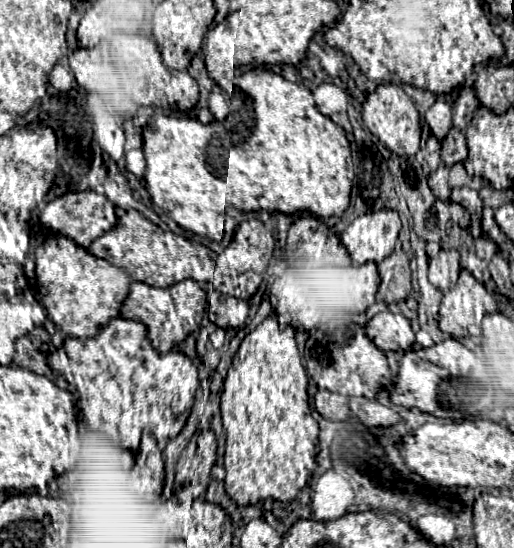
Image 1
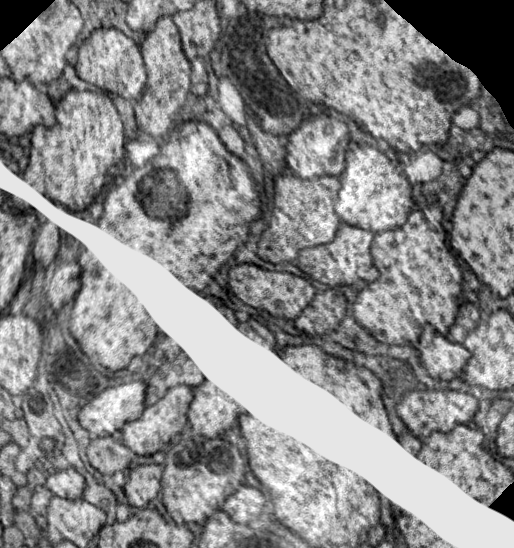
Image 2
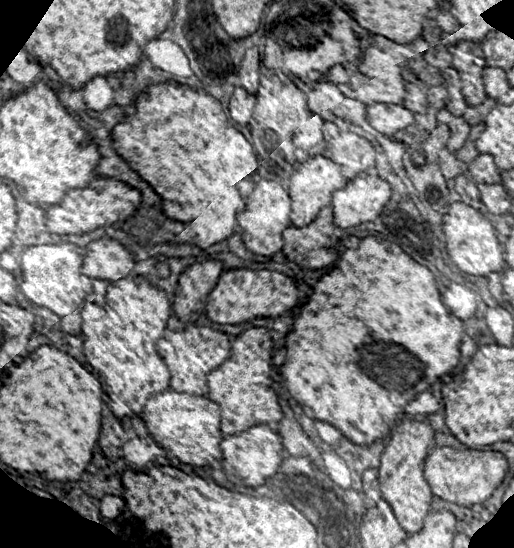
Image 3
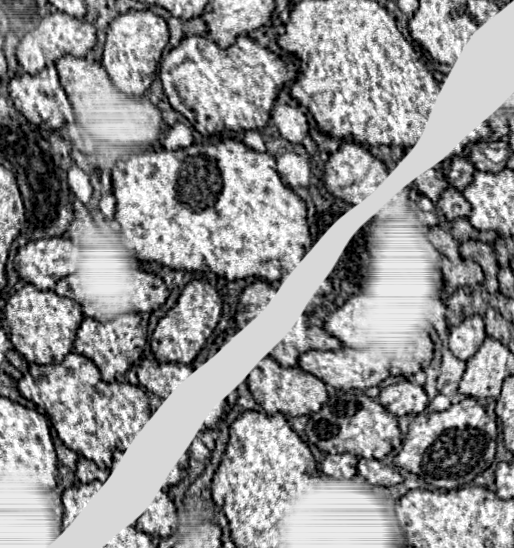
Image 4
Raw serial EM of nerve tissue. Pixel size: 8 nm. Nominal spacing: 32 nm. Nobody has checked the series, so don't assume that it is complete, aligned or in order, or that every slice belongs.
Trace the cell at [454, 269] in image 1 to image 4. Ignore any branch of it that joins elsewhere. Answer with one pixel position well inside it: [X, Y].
[465, 341]

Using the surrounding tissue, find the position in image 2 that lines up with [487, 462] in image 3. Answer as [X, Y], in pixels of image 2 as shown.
[91, 70]

